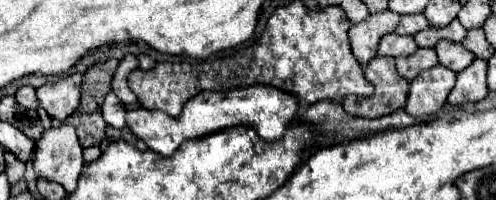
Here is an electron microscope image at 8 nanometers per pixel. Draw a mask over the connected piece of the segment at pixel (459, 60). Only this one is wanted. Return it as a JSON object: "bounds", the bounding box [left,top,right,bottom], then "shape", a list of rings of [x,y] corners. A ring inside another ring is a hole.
{"bounds":[435,40,475,72],"shape":[[[439,40],[435,50],[437,50],[437,56],[439,56],[439,64],[451,68],[453,72],[461,72],[463,68],[467,68],[475,60],[473,52],[465,50],[463,44],[459,44],[459,42]]]}

